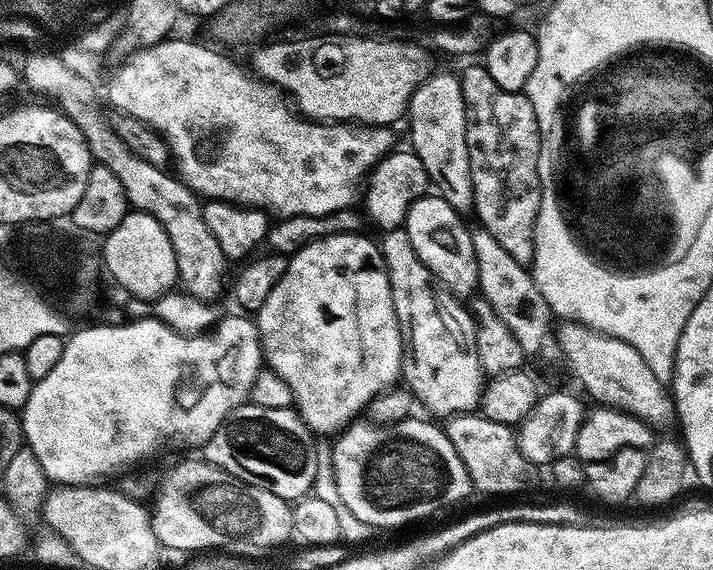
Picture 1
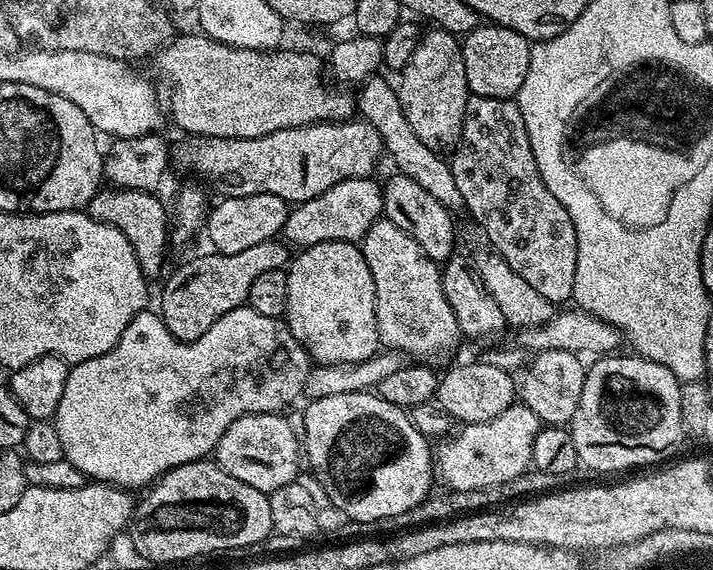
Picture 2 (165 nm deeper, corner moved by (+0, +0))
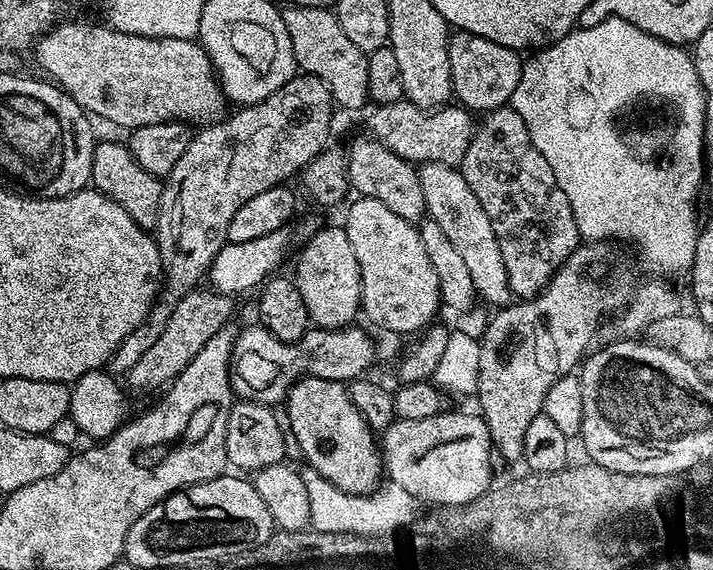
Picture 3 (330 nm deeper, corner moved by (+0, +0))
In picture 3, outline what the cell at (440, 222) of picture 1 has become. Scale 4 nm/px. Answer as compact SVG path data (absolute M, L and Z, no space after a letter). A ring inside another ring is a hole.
M367 135L364 136L358 137L349 148L346 148L349 185L355 191L357 188L360 196L378 198L378 202L385 204L389 210L394 210L398 218L406 218L413 222L425 219L428 207L426 198L422 198L422 182L417 165L398 158L398 154L394 154L386 146Z

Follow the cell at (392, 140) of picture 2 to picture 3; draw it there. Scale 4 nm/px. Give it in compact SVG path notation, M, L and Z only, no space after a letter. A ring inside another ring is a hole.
M288 6L283 9L286 34L290 34L290 46L294 50L296 67L301 73L317 76L330 90L332 103L337 109L349 108L356 112L369 103L366 86L368 57L342 30L332 8L314 6Z

